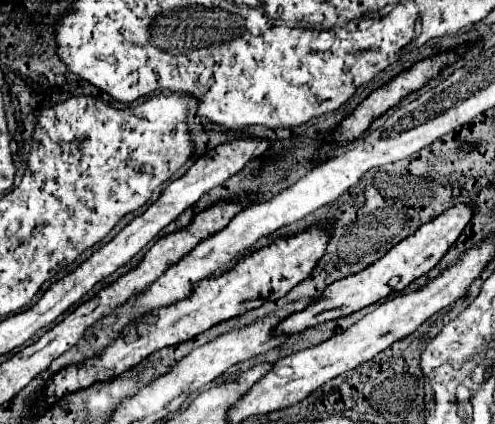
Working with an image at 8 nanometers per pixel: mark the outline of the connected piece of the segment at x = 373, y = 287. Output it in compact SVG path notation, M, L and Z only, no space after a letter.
M459 204L459 206L443 212L435 220L423 224L415 234L401 240L397 246L393 246L375 264L367 266L365 270L361 270L353 276L347 276L347 278L341 278L341 280L329 284L319 294L319 298L313 300L313 304L309 304L309 308L305 308L301 312L293 312L293 316L287 316L285 320L281 320L281 324L277 324L277 328L273 328L273 336L281 336L281 334L291 336L291 334L303 332L307 328L349 316L349 314L353 314L353 312L357 312L357 310L361 310L369 304L379 302L381 298L387 298L391 292L401 292L409 282L427 274L443 258L443 254L459 238L461 230L465 228L465 224L469 220L471 220L471 208L467 204Z

